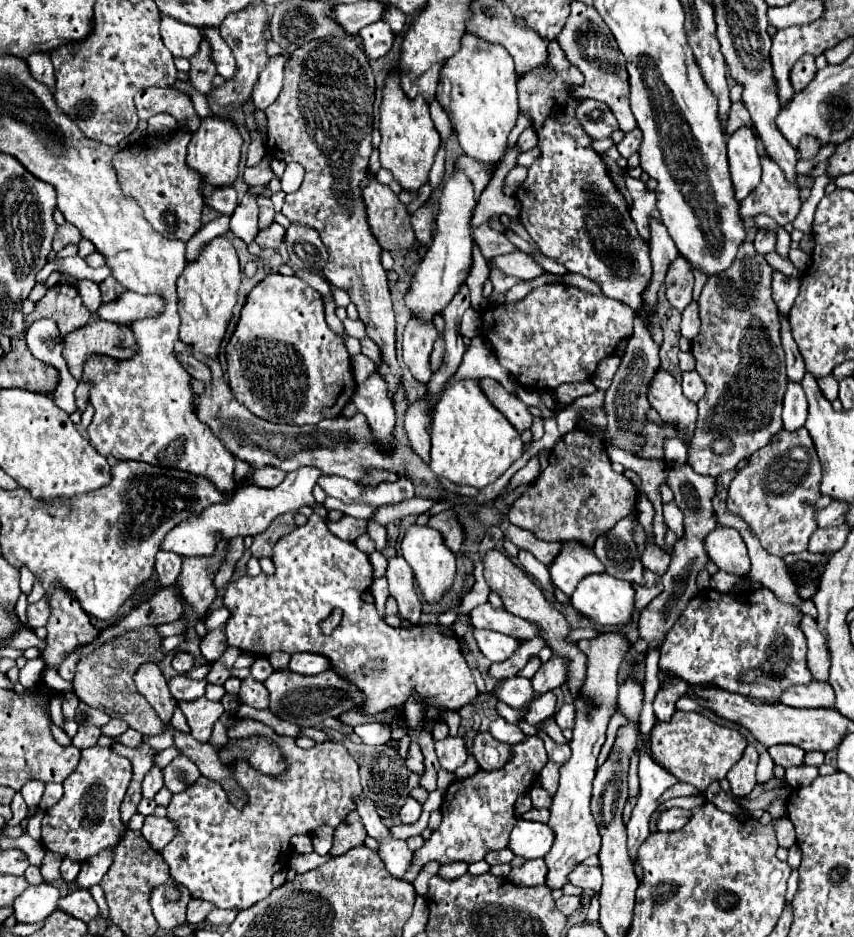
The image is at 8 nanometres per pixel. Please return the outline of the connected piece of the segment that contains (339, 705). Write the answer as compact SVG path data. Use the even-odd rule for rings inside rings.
M277 669L269 679L263 681L269 691L269 711L283 721L295 723L299 727L315 727L323 723L327 717L339 717L341 713L355 709L363 699L357 687L353 687L343 677L335 675L335 671L323 671L319 675L299 675L289 669Z

